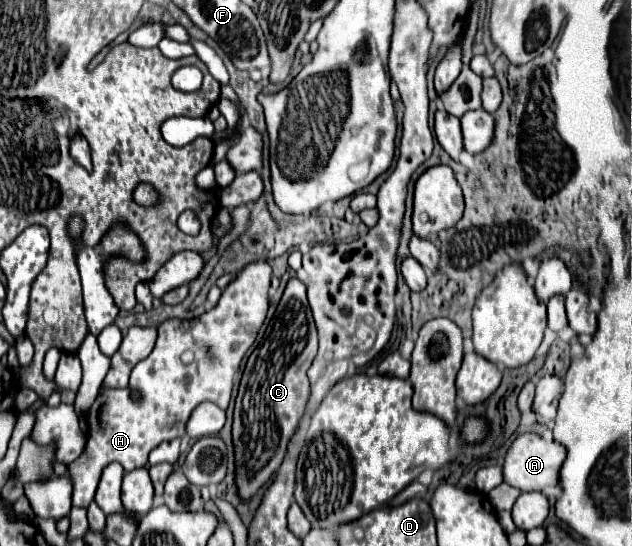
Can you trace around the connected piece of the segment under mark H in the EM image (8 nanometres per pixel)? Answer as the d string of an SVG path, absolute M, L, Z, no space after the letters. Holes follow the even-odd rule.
M266 261L248 263L228 283L222 291L222 299L212 311L192 321L164 321L158 327L154 351L132 369L130 385L124 389L108 389L97 396L87 414L87 442L86 433L78 427L73 405L61 403L54 409L46 404L40 407L30 437L40 446L54 442L58 445L56 461L66 463L67 472L74 479L72 505L90 505L100 473L108 463L120 463L125 472L142 468L148 463L148 453L160 441L182 437L188 417L200 403L212 401L220 409L228 407L240 361L266 319L270 275L272 267ZM132 389L138 393L136 401L132 399ZM80 455L82 459L78 459Z

